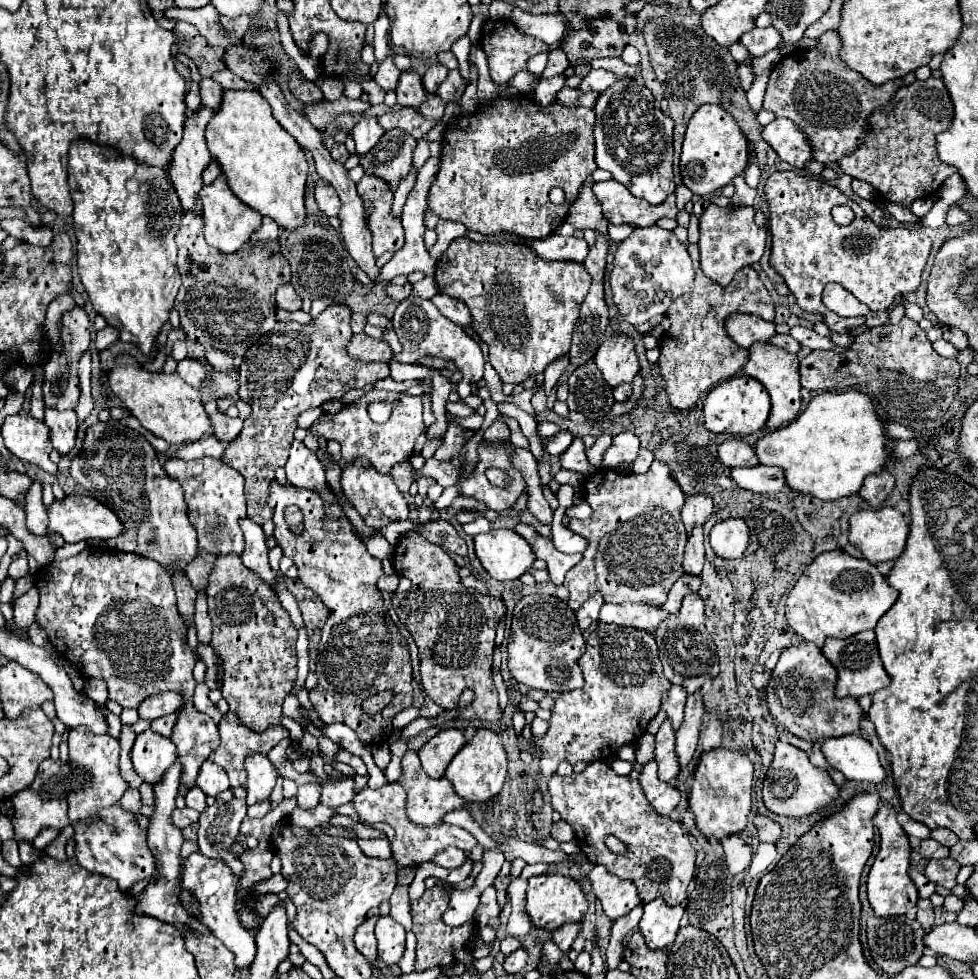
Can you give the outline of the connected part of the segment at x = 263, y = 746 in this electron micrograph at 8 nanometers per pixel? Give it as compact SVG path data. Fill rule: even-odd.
M227 712L221 718L219 732L221 732L221 744L209 758L225 768L231 786L245 784L243 762L249 754L253 752L267 754L279 740L289 736L289 732L279 730L279 726L271 726L269 730L257 734L247 726L241 726L239 718L233 716L233 712Z

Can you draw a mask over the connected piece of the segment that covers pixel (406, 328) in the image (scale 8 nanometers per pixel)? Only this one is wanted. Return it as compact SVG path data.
M405 298L403 302L399 302L393 318L393 330L403 346L401 354L393 356L393 360L397 362L415 362L423 356L429 358L441 358L445 362L453 362L455 368L461 372L461 380L457 382L457 392L461 398L467 398L473 390L471 384L479 382L483 378L483 366L485 366L485 358L481 354L479 344L459 326L453 324L451 320L447 320L435 306L431 300L423 300L423 298Z

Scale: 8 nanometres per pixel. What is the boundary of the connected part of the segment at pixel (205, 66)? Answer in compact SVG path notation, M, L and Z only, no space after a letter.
M177 22L173 28L173 34L177 36L177 50L185 56L189 56L197 66L201 76L211 76L217 70L223 70L225 64L221 62L223 50L213 48L207 44L207 40L199 34L199 30L187 22Z

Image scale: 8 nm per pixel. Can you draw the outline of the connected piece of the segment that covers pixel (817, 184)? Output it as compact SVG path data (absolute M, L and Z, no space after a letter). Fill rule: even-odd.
M795 170L789 172L773 172L767 182L765 182L765 198L769 202L769 230L771 230L771 268L785 280L787 288L795 294L797 304L805 310L805 312L817 312L823 316L823 322L839 334L845 334L847 330L865 324L865 316L855 316L855 318L843 318L837 316L835 312L831 312L823 302L821 302L821 294L823 288L829 282L837 282L841 284L845 290L849 290L859 302L867 304L871 312L881 312L887 310L897 296L905 296L911 294L913 290L919 288L921 284L921 274L923 268L927 264L929 252L931 252L931 238L919 230L919 228L897 228L897 230L883 230L879 226L875 226L867 214L849 198L845 196L841 190L837 190L835 186L809 178L809 176L801 176ZM837 204L845 204L849 208L853 208L855 212L855 220L849 226L839 226L835 224L835 220L831 218L831 208Z

